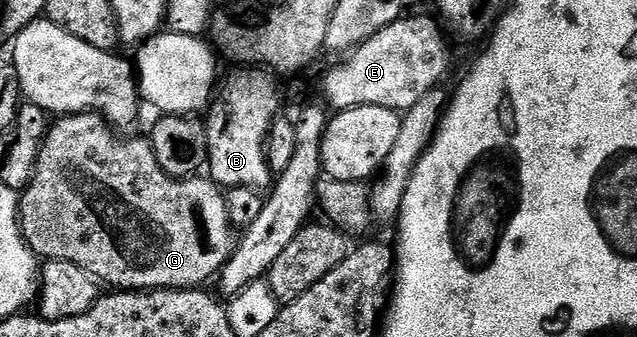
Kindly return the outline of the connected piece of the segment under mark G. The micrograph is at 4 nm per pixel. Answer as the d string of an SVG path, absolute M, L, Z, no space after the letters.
M85 113L83 115L70 115L59 120L60 123L51 128L48 131L46 136L46 142L43 144L42 150L39 154L39 159L36 163L36 171L35 171L35 178L32 182L28 185L27 190L23 192L19 196L20 200L20 225L24 232L24 240L27 241L28 246L32 248L33 251L36 252L37 256L43 257L45 260L49 259L65 259L66 261L70 261L74 265L78 265L82 269L86 269L86 273L90 273L92 278L99 281L101 284L107 285L109 283L109 288L112 289L119 289L121 291L170 291L173 289L196 289L199 288L201 285L204 285L204 282L207 281L208 278L219 276L220 271L224 267L225 263L227 263L228 258L232 256L232 252L234 250L234 238L232 239L232 230L234 230L233 221L228 214L228 200L222 194L221 188L217 186L215 182L211 178L205 177L205 179L200 179L201 177L189 177L189 178L176 178L174 176L170 176L166 174L159 167L158 158L155 157L155 149L152 148L151 142L147 138L144 139L123 139L120 134L117 133L113 128L110 126L107 119L104 118L103 115L98 115L95 113Z

